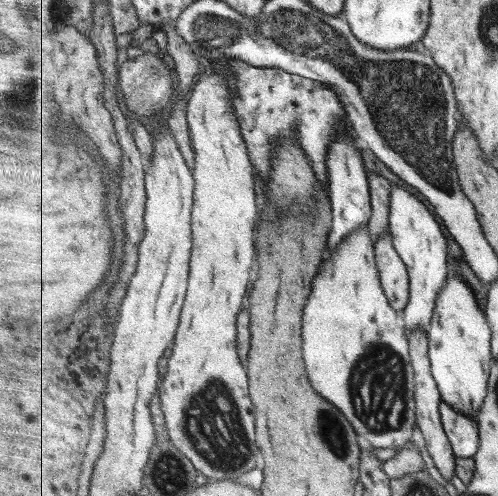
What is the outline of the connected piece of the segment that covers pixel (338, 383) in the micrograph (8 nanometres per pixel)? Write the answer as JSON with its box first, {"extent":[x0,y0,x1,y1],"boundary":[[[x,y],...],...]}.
{"extent":[303,226,418,448],"boundary":[[[365,226],[343,242],[335,255],[326,250],[322,270],[315,278],[310,302],[303,314],[304,358],[315,390],[342,410],[355,426],[359,439],[368,441],[375,448],[404,448],[410,444],[413,426],[418,422],[416,375],[410,355],[409,334],[403,325],[402,314],[390,304],[382,288],[373,246],[374,240]]]}

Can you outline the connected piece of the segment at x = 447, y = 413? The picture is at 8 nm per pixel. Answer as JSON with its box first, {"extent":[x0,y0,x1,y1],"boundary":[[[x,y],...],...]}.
{"extent":[442,401,480,458],"boundary":[[[442,401],[442,422],[446,428],[457,458],[474,458],[480,448],[478,418],[453,410],[449,402]]]}

